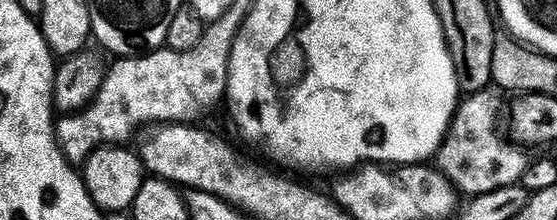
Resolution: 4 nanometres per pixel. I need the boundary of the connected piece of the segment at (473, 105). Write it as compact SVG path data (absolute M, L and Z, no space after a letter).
M496 90L466 94L449 122L449 132L435 154L435 167L462 196L474 197L522 182L531 164L524 146L501 136L501 99Z

